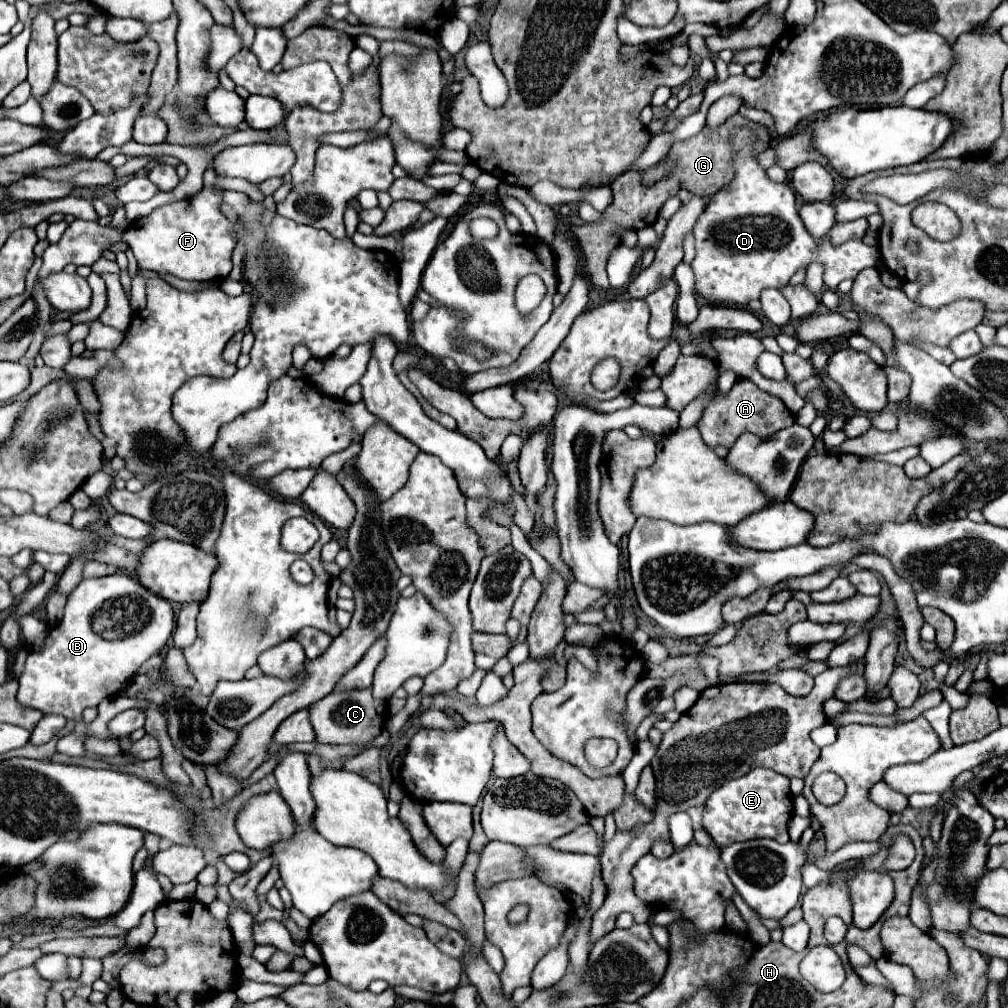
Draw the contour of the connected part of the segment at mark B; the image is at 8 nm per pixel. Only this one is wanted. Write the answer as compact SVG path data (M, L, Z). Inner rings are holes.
M129 574L81 580L69 594L61 622L49 630L41 650L27 656L17 700L25 708L75 720L75 730L85 730L83 710L123 692L141 664L165 646L171 630L169 600L153 594Z

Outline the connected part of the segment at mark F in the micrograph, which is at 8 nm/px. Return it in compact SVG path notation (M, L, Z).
M203 188L195 196L165 204L149 216L131 222L129 228L121 232L121 240L131 246L139 268L171 272L183 280L219 282L227 278L233 268L231 254L235 248L235 240L229 234L233 224L221 214L221 202L223 198L217 188Z

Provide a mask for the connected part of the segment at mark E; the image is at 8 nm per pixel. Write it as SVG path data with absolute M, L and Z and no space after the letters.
M753 768L753 772L737 780L725 782L707 796L703 828L709 832L709 836L719 848L753 838L771 838L785 844L789 842L787 822L791 814L793 814L793 794L789 790L789 778L769 768Z

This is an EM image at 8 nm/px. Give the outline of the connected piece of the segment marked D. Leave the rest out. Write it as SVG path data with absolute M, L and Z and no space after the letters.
M747 128L733 132L733 148L737 150L737 174L729 186L711 198L693 230L697 256L691 268L695 274L695 290L703 298L715 304L745 308L751 298L759 298L761 290L785 286L801 266L809 266L811 262L825 264L825 286L837 290L839 282L855 278L863 268L879 262L879 248L867 246L861 240L849 240L841 246L833 246L827 240L819 250L817 240L809 236L797 214L793 188L769 180L757 164L753 156L753 132Z

